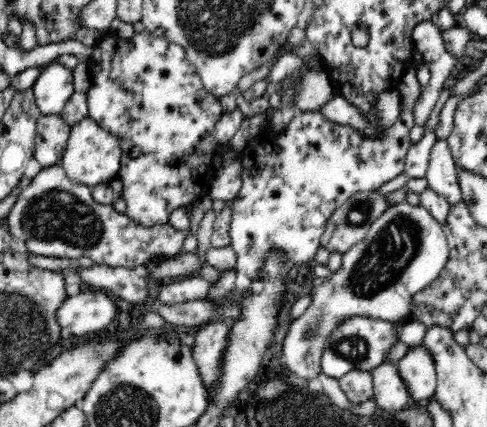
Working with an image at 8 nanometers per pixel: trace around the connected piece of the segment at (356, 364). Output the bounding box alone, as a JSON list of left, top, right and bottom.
[322,316,400,379]

